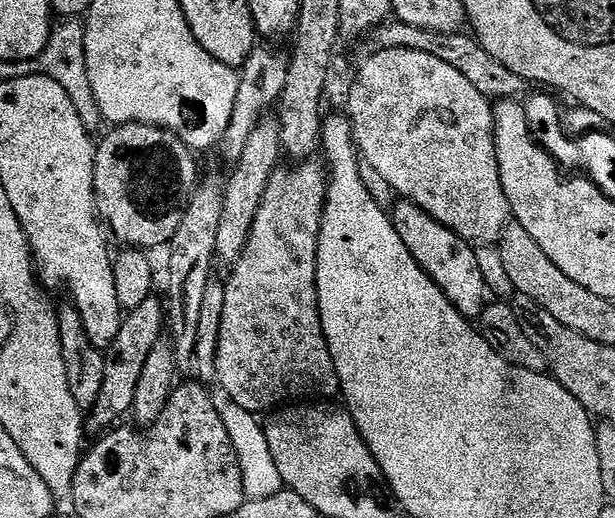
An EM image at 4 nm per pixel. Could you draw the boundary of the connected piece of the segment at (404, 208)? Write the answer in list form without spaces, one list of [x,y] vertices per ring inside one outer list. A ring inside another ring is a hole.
[[[401,202],[398,205],[398,208],[392,209],[391,212],[395,234],[399,236],[399,242],[409,251],[414,263],[429,276],[430,280],[433,280],[442,295],[449,300],[449,307],[454,313],[457,311],[462,312],[465,316],[480,317],[482,310],[487,307],[487,299],[485,300],[485,283],[487,283],[487,278],[479,268],[479,262],[476,261],[474,249],[465,240],[442,227],[441,224],[435,223],[421,208],[415,207],[408,202]]]

